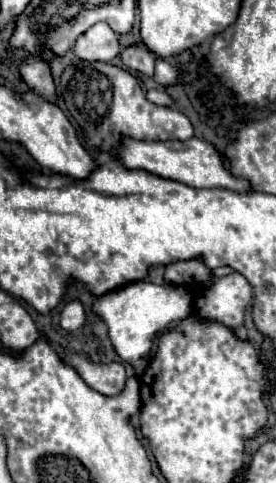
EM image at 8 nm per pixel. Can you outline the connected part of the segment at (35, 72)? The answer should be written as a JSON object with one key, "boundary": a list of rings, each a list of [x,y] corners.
{"boundary":[[[39,55],[25,59],[19,65],[19,71],[23,75],[23,81],[29,85],[29,89],[33,89],[37,95],[41,95],[47,101],[55,99],[55,85],[53,85],[51,69]]]}

